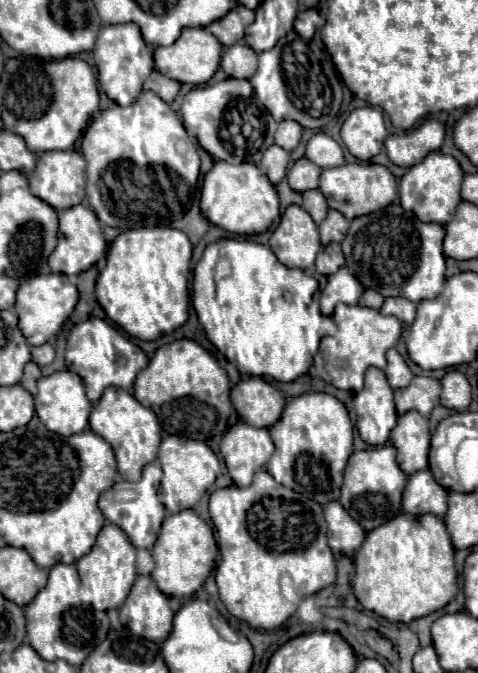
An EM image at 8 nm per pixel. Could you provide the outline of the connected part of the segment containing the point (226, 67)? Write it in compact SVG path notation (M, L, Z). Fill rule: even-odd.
M232 45L224 49L220 67L228 77L250 79L256 73L256 63L258 63L258 53L252 51L252 47Z

